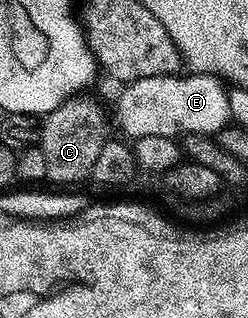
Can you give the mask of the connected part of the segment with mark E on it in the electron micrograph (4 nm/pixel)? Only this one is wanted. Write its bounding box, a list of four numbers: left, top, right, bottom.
[116,74,232,138]

